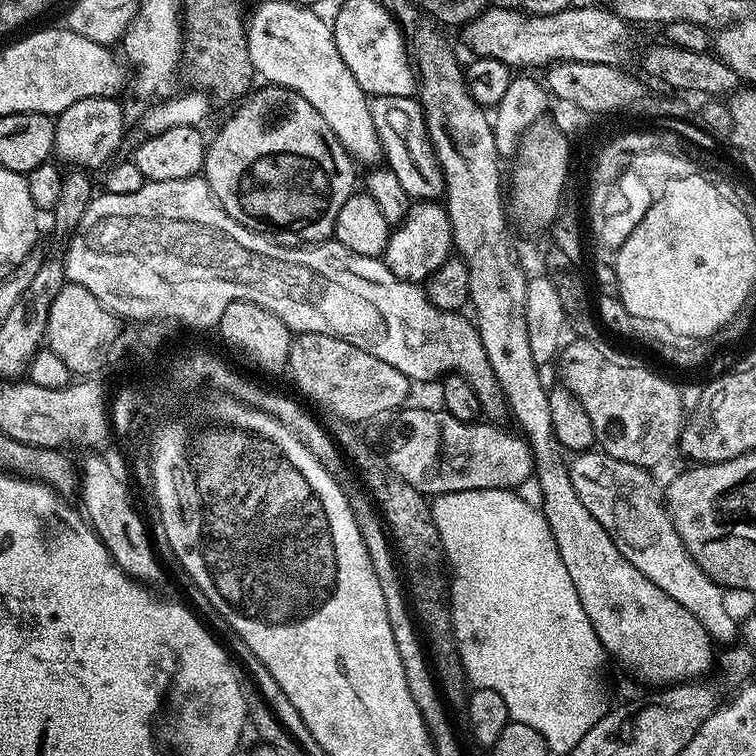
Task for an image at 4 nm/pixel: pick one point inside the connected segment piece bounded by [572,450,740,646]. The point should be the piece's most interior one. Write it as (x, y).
(632, 507)

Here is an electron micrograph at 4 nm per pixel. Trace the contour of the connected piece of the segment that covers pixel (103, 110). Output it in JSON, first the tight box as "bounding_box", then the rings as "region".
{"bounding_box":[55,96,124,170],"region":[[[110,96],[82,98],[74,102],[74,106],[66,106],[66,110],[59,112],[55,117],[55,159],[65,160],[68,166],[76,170],[103,169],[124,138],[124,108],[120,102]]]}

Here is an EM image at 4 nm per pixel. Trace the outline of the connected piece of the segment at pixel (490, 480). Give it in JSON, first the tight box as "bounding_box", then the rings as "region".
{"bounding_box":[384,407,534,498],"region":[[[405,407],[395,413],[396,421],[385,430],[384,436],[388,439],[388,452],[386,459],[392,472],[398,474],[410,486],[424,493],[429,498],[445,496],[451,492],[469,492],[470,490],[482,491],[483,488],[498,488],[501,490],[519,489],[519,484],[524,484],[534,476],[534,461],[532,449],[528,447],[523,435],[515,431],[507,432],[492,422],[473,422],[467,424],[454,418],[449,412],[432,408]]]}

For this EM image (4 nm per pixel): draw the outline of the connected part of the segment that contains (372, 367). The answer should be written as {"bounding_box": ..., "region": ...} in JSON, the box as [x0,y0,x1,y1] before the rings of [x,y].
{"bounding_box":[286,334,414,421],"region":[[[330,334],[293,335],[286,368],[292,371],[295,391],[305,401],[321,404],[341,421],[372,420],[383,412],[403,409],[409,403],[408,391],[414,388],[413,381],[402,370],[394,370],[390,362],[382,362],[382,358],[374,358],[374,354],[366,354],[366,350],[358,350],[358,346]]]}

